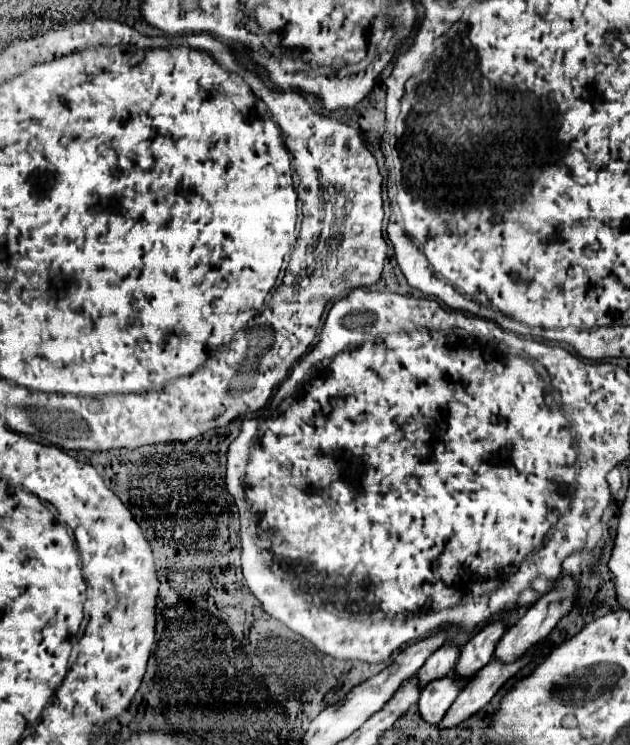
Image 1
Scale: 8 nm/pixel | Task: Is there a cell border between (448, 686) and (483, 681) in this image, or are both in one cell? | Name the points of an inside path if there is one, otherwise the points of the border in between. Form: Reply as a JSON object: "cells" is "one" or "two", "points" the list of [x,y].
{"cells":"two","points":[[438,725],[447,714],[449,707],[451,707],[459,693],[463,690],[463,687],[467,684],[467,680]]}

